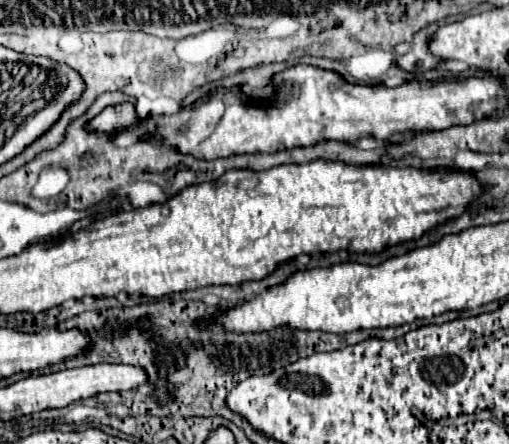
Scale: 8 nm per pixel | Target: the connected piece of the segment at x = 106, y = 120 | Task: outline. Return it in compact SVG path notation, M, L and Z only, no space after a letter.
M121 104L117 108L105 108L95 120L87 124L91 130L125 130L125 128L135 128L139 122L135 110L131 104Z

